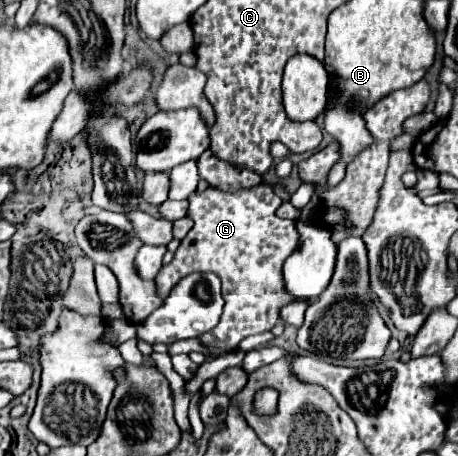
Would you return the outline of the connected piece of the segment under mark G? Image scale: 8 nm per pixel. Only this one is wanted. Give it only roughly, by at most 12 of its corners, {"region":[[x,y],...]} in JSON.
{"region":[[268,184],[190,194],[186,234],[156,276],[222,280],[224,314],[200,336],[236,350],[268,332],[296,220]]}

